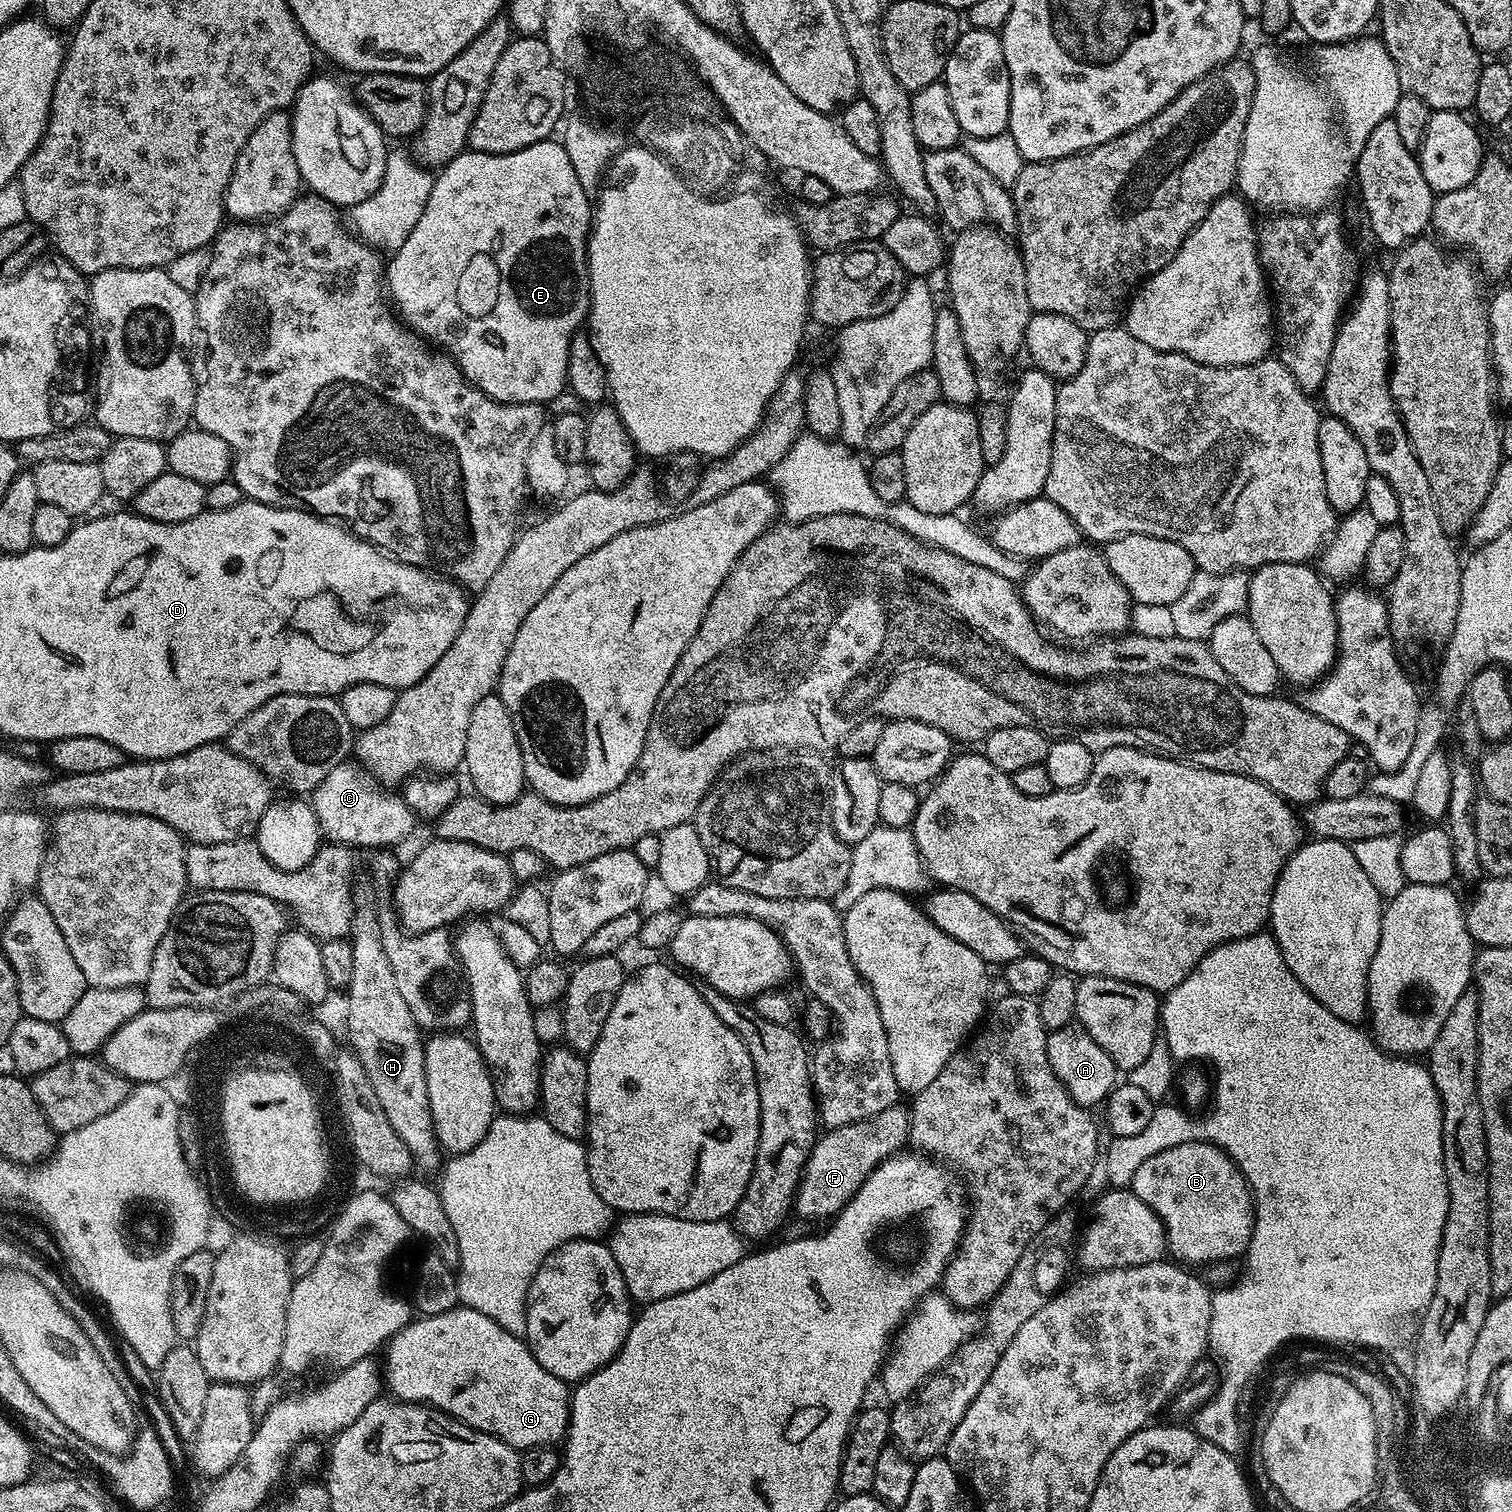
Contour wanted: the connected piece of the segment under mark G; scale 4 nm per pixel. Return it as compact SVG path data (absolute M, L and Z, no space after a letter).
M457 1306L449 1310L446 1314L413 1319L412 1323L405 1326L401 1332L395 1332L391 1340L388 1341L383 1356L382 1380L386 1385L387 1391L389 1388L393 1392L389 1393L397 1401L406 1404L426 1404L429 1408L436 1408L439 1412L445 1412L448 1416L453 1416L455 1420L461 1420L462 1423L469 1424L472 1428L476 1428L480 1432L496 1436L502 1442L506 1442L510 1447L517 1450L556 1446L567 1437L568 1409L570 1407L569 1385L563 1380L554 1378L554 1374L550 1374L550 1370L546 1370L546 1366L542 1366L542 1362L538 1362L538 1358L534 1358L534 1354L521 1337L502 1330L502 1326L498 1326L498 1322L493 1322L491 1318L486 1318L486 1314L478 1314L478 1310Z

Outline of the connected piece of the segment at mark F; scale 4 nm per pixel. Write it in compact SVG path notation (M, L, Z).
M897 1102L892 1108L882 1110L882 1114L874 1114L874 1118L827 1129L817 1139L800 1176L794 1201L795 1215L797 1212L804 1220L835 1218L848 1205L850 1198L858 1194L868 1175L883 1160L897 1155L903 1149L900 1147L908 1144L908 1113L909 1109L905 1105L903 1108L903 1103Z

